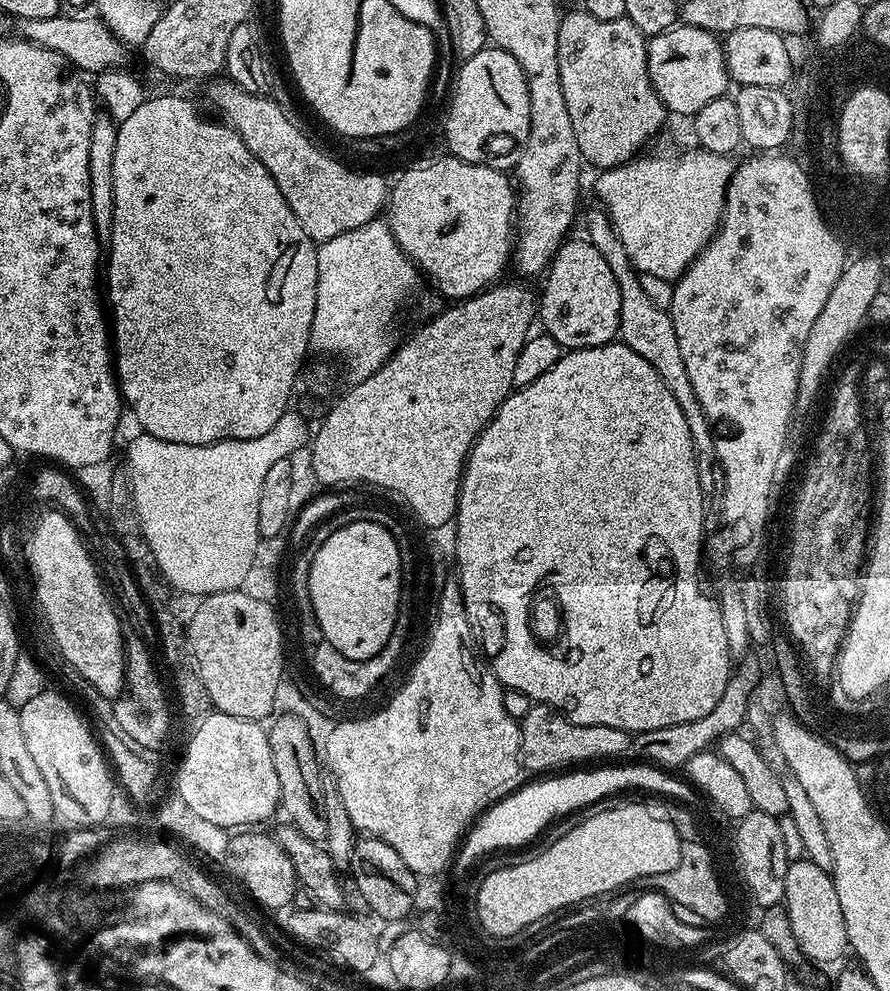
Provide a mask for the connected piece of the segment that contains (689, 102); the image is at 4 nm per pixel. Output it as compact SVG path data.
M686 23L648 40L648 73L665 109L685 118L695 116L706 102L714 102L714 98L725 95L730 88L721 37Z

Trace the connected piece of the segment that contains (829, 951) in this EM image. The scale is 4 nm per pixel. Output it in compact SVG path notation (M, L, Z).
M803 858L791 861L786 870L786 890L783 907L790 918L794 938L801 953L816 964L828 964L849 951L846 922L842 918L842 906L838 906L838 894L831 875Z

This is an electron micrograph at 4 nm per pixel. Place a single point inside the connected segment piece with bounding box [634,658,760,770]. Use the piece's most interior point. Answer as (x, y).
(672, 747)

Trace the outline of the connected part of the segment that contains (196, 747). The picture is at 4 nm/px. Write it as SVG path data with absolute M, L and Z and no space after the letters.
M212 710L195 727L188 753L176 772L175 791L187 805L206 822L225 830L260 826L278 812L280 787L265 725Z

